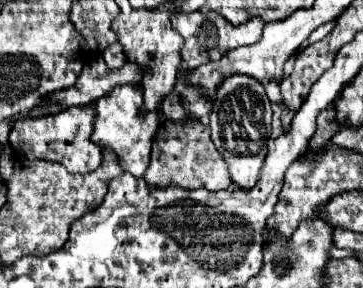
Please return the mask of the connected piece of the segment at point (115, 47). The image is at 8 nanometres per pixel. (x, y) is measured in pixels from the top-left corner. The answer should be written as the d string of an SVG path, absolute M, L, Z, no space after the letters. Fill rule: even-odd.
M111 44L109 48L105 48L103 50L103 60L111 70L123 68L127 64L127 56L123 52L123 46L121 44Z

